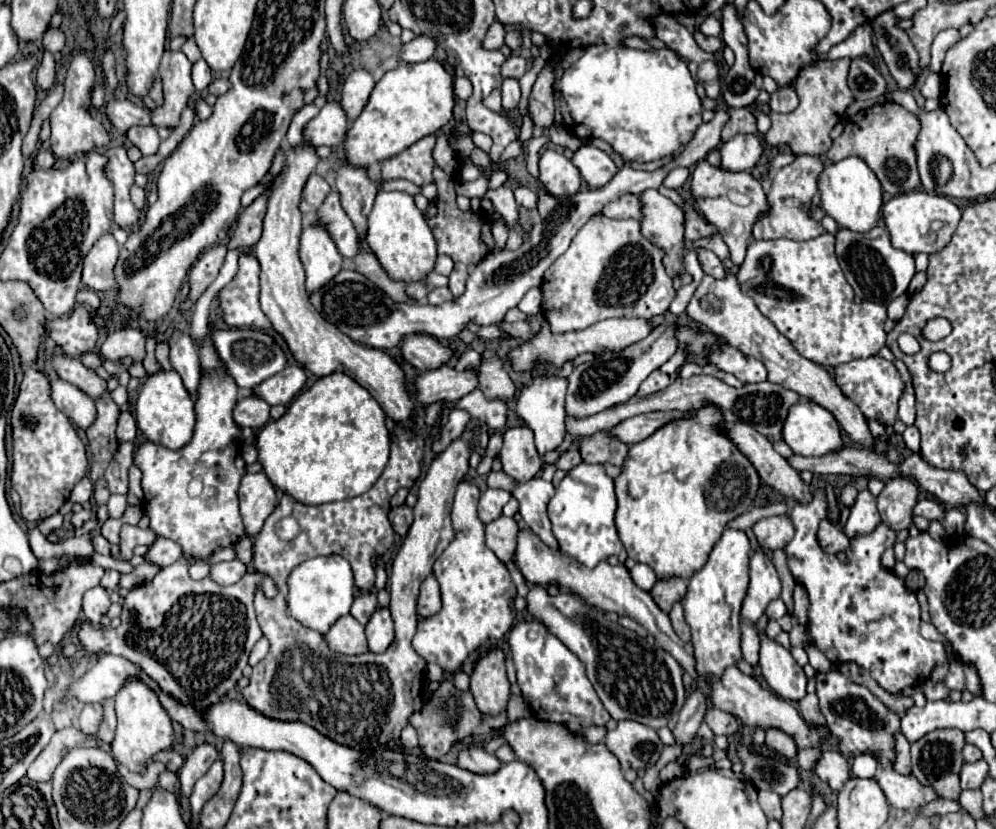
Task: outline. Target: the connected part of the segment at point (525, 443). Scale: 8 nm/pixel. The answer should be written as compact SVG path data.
M527 426L507 428L499 458L503 470L519 482L535 478L543 468L543 460L533 444L533 432Z

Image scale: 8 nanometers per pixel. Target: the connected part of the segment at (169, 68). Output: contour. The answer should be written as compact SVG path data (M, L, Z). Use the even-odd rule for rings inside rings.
M165 50L159 76L163 80L163 92L165 92L165 104L155 108L151 112L151 120L157 128L171 126L175 128L179 124L179 114L187 108L189 96L195 92L191 82L191 62L181 50Z

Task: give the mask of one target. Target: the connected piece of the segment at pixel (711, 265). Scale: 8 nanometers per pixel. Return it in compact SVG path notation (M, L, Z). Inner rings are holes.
M695 250L695 252L697 252L699 264L701 264L701 268L703 268L705 274L711 274L715 278L723 278L725 276L723 262L711 250Z

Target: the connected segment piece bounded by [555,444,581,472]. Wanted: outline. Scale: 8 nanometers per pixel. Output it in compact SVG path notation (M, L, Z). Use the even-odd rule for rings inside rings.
M571 444L569 450L563 452L561 458L555 462L555 466L561 468L561 470L565 470L565 472L569 472L571 468L575 468L577 464L581 464L581 454L579 454L579 450L577 450L575 444Z

